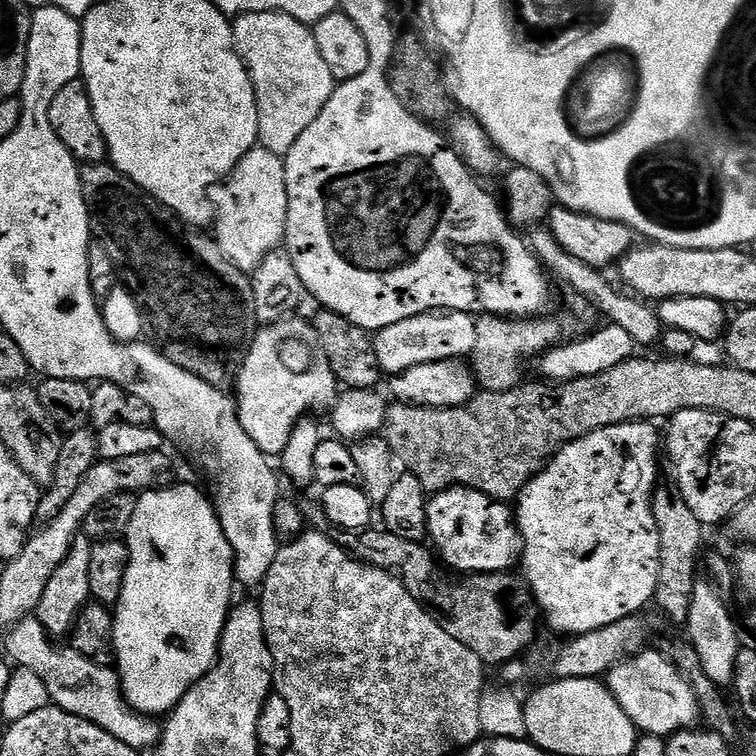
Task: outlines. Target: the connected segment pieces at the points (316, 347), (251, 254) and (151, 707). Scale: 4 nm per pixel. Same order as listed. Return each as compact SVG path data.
M285 318L276 324L261 327L248 347L248 355L238 373L238 411L240 421L244 423L246 434L254 438L254 442L269 458L279 457L286 450L286 442L290 442L290 434L299 420L309 415L308 408L331 409L338 397L338 381L332 373L330 362L320 348L319 335L308 320Z
M251 148L236 163L236 169L210 193L214 213L214 239L216 245L238 266L238 270L255 273L264 257L284 244L288 195L284 162L269 148Z
M192 484L160 487L139 493L137 500L140 501L128 517L128 569L112 621L114 664L120 677L120 691L135 712L153 718L171 713L183 696L215 666L224 624L234 604L232 584L236 580L236 560L213 501L209 497L207 500Z

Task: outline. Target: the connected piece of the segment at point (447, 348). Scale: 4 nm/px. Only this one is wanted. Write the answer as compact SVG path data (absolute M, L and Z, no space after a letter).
M435 308L432 312L423 312L414 318L394 322L394 326L381 328L372 341L381 373L393 378L423 363L471 357L474 342L478 338L476 322L477 317L471 312Z

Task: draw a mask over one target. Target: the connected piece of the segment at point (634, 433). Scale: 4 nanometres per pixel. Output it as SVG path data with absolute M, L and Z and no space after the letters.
M636 420L632 424L618 424L614 428L599 428L590 434L586 434L577 440L571 440L559 449L545 463L544 467L533 476L514 504L516 524L520 527L520 533L524 539L524 555L522 557L523 579L532 594L536 598L537 605L542 609L543 619L556 632L565 632L565 637L575 638L587 632L597 632L614 622L618 622L627 616L640 614L647 604L653 603L656 587L658 586L658 574L660 573L660 535L658 526L654 520L652 509L652 493L658 487L656 481L656 463L662 460L662 436L656 433L657 425L647 420Z

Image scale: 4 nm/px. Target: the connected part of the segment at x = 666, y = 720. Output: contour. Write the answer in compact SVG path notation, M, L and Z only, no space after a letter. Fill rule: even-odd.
M645 650L629 656L607 673L606 683L641 733L669 738L684 729L695 729L701 723L699 699L694 690L672 661L658 650Z

